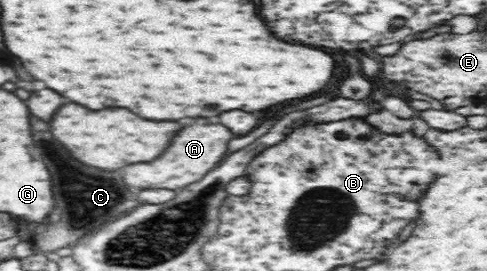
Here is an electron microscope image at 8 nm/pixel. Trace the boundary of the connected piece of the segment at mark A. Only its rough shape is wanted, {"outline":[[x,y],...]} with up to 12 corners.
{"outline":[[185,125],[151,163],[119,169],[137,189],[199,181],[227,153],[223,125]]}

